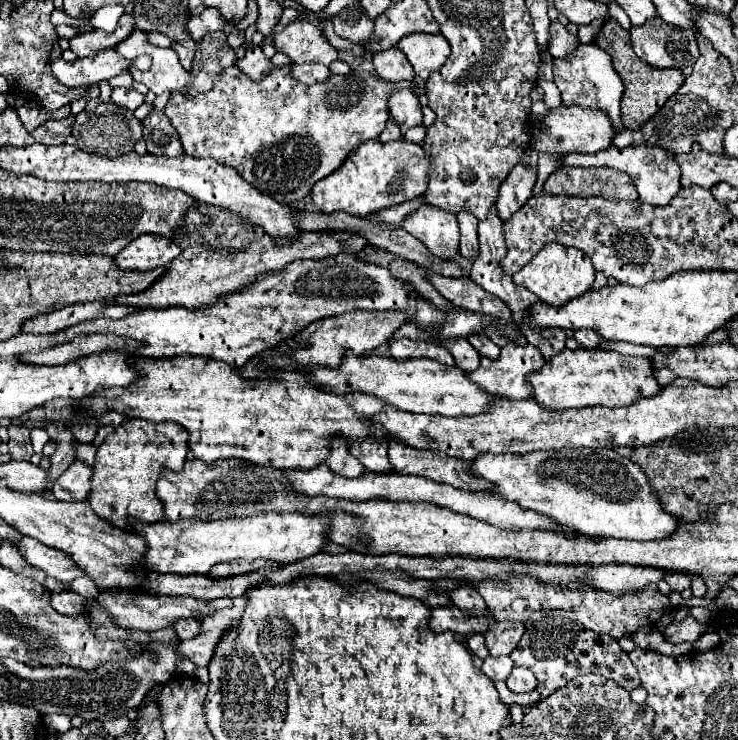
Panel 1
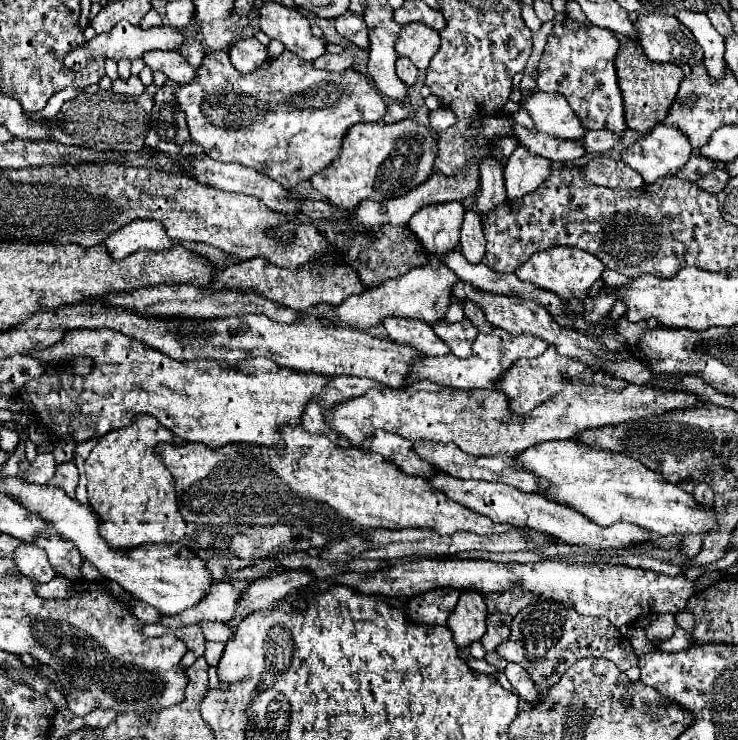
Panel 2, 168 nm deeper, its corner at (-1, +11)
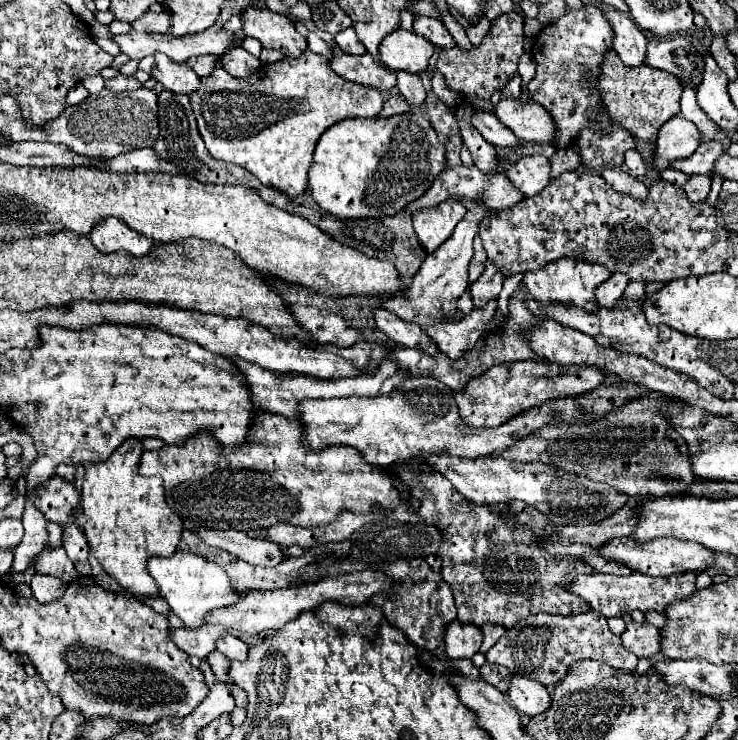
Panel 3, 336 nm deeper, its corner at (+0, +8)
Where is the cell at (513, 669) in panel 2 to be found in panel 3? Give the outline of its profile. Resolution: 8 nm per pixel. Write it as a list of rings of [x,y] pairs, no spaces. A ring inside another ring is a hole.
[[[522,675],[512,677],[508,699],[520,713],[524,713],[528,717],[544,713],[550,707],[550,695],[548,695],[546,687],[542,687],[538,681],[526,679]]]

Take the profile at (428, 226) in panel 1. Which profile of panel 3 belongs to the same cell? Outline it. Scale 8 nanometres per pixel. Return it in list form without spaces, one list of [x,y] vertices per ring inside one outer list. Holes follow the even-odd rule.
[[[448,199],[442,209],[422,209],[412,215],[414,231],[426,249],[426,253],[436,251],[452,233],[458,221],[466,215],[466,207],[458,199]]]

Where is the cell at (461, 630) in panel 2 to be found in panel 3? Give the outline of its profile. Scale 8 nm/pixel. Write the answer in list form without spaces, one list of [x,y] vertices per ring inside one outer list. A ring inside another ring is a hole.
[[[458,619],[446,627],[446,653],[450,659],[470,659],[482,643],[482,629],[474,623],[460,623]]]

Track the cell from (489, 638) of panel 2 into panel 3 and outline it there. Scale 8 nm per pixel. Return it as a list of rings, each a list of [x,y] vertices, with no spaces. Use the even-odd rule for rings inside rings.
[[[484,623],[484,625],[482,625],[482,633],[484,633],[484,641],[482,641],[480,651],[486,653],[486,651],[502,637],[502,633],[506,633],[506,627],[496,625],[496,623]]]

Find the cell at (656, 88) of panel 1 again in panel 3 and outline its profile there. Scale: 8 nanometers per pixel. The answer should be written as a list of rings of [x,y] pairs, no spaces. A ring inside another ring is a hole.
[[[612,49],[604,55],[598,89],[602,91],[602,101],[608,109],[610,119],[630,131],[638,141],[654,143],[660,127],[680,113],[682,83],[678,81],[678,77],[652,69],[644,63],[638,67],[626,67],[624,63],[620,63],[618,53]]]

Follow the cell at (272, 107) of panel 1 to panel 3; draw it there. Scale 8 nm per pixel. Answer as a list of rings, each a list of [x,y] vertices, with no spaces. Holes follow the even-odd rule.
[[[306,49],[302,57],[284,57],[246,79],[232,77],[216,61],[210,77],[200,79],[200,89],[190,93],[190,105],[208,153],[214,159],[244,167],[264,185],[288,197],[300,195],[308,185],[306,173],[322,133],[344,119],[378,117],[384,107],[378,89],[340,79],[328,69],[328,61]]]

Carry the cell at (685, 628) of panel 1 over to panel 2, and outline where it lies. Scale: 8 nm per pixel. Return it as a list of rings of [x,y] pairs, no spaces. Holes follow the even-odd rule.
[[[659,614],[651,618],[651,624],[645,628],[645,636],[651,642],[663,642],[667,640],[673,632],[675,632],[675,616],[667,616],[667,614]]]

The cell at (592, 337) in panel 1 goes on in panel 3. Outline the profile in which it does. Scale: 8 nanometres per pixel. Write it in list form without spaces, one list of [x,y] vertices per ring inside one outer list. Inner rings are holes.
[[[614,273],[608,281],[598,285],[598,289],[596,289],[598,305],[612,309],[618,303],[618,299],[622,297],[626,285],[628,285],[628,277],[622,275],[622,273]]]

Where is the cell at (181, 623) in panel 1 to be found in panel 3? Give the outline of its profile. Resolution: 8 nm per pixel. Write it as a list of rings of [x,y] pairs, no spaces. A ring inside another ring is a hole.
[[[224,633],[222,637],[216,639],[216,649],[224,653],[228,659],[238,659],[238,661],[244,661],[248,653],[248,645],[230,633]]]

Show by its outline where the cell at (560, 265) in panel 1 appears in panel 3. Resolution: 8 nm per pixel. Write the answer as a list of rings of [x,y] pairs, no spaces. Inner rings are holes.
[[[556,259],[554,263],[548,263],[546,267],[538,271],[530,271],[524,275],[522,285],[530,293],[532,299],[538,303],[572,303],[576,307],[582,307],[586,311],[598,311],[596,299],[594,299],[594,289],[598,283],[606,281],[610,277],[610,271],[598,263],[586,263],[578,259]]]

